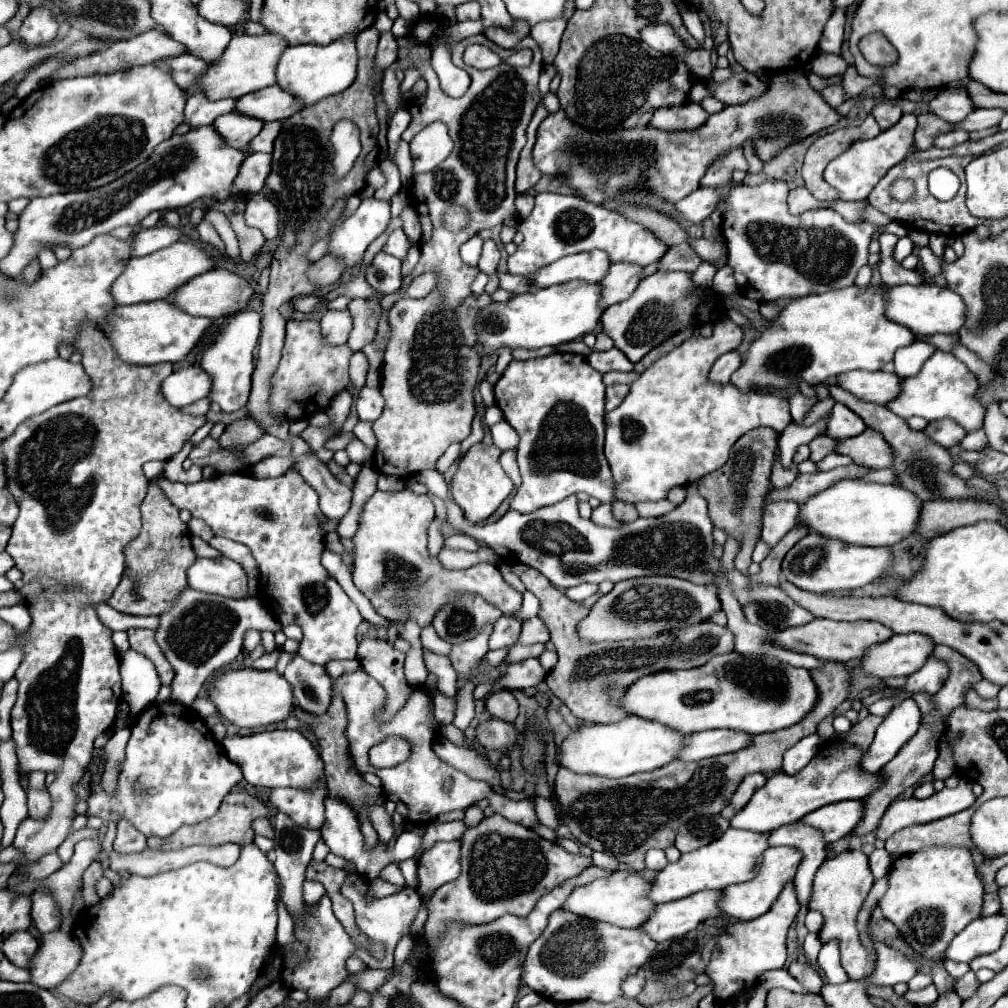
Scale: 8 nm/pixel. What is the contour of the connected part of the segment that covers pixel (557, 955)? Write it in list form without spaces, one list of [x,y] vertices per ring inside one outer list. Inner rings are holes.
[[[556,909],[548,919],[548,927],[542,937],[538,937],[528,949],[522,983],[554,1003],[584,999],[610,1003],[616,1001],[616,997],[622,997],[620,985],[630,967],[644,965],[654,947],[656,941],[640,929],[622,929],[612,923],[592,923],[592,919],[580,919],[570,911]]]

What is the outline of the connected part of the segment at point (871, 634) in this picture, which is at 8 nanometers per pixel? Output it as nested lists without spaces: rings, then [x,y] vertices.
[[[814,619],[800,627],[788,627],[786,631],[772,633],[774,641],[778,641],[782,647],[814,655],[820,661],[850,661],[850,659],[862,659],[868,647],[888,641],[894,631],[878,621],[832,621],[832,619]]]

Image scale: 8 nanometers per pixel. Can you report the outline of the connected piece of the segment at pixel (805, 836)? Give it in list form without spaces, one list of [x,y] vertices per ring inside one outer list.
[[[800,821],[772,831],[768,843],[770,843],[770,847],[790,845],[790,847],[796,847],[802,851],[804,861],[800,863],[800,883],[796,883],[796,889],[800,889],[800,891],[796,891],[796,897],[798,897],[800,905],[808,907],[808,901],[812,897],[812,879],[814,879],[816,869],[826,859],[828,843],[824,843],[824,837],[820,835],[820,831],[816,831],[814,827],[808,827]]]

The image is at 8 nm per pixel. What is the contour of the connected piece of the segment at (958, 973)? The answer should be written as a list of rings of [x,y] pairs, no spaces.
[[[944,961],[944,967],[954,979],[960,979],[962,975],[966,975],[970,971],[970,967],[966,963],[956,963],[956,961]]]

